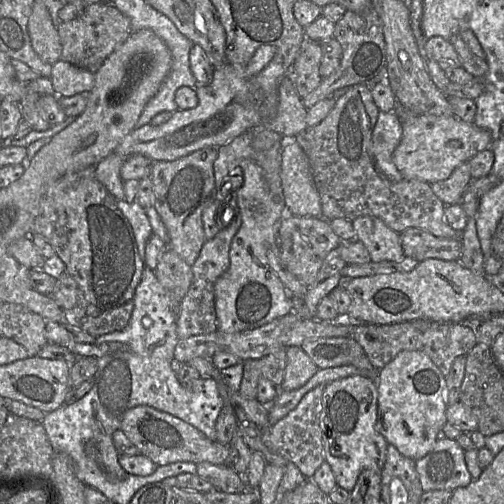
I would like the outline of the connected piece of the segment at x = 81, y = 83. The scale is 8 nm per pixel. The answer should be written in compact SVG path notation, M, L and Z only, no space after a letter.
M62 60L52 65L50 79L57 97L71 97L89 92L95 83L93 72Z

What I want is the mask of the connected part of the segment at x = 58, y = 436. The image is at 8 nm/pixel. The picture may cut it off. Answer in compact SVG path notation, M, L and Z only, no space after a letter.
M146 266L135 290L134 308L128 325L121 331L96 339L96 343L117 342L121 348L97 358L94 384L85 396L46 414L41 422L54 452L67 454L77 466L77 461L81 464L86 455L85 444L95 441L104 471L117 479L125 478L128 473L118 462L112 434L120 429L124 414L139 405L169 413L216 441L216 420L224 406L218 383L214 378L195 379L186 385L178 380L172 369L178 340L175 301L161 285L154 270Z

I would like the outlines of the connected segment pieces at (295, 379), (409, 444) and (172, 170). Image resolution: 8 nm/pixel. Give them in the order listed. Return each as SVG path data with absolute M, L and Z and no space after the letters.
M290 346L286 349L286 368L281 391L293 391L305 385L317 372L319 368L298 346Z
M402 351L377 372L376 429L403 456L417 461L426 456L447 423L446 381L432 360L420 351Z
M209 146L174 161L154 161L150 174L155 195L154 206L169 235L167 246L190 267L206 242L202 214L215 199L213 165L217 156L218 147Z

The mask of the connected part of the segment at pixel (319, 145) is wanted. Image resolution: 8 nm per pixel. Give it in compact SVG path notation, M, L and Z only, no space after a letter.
M352 85L322 122L307 127L295 137L309 159L320 195L322 217L328 221L336 218L353 221L361 216L373 216L399 234L408 228L420 228L436 237L460 237L446 222L446 205L433 193L430 184L408 179L391 182L377 170L372 154L372 132L379 113L371 86Z

